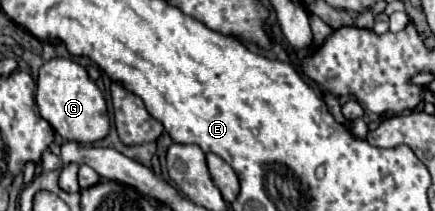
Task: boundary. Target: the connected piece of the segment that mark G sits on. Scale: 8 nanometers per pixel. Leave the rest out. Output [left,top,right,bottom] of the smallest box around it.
[36,58,110,144]

